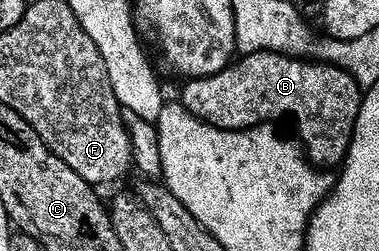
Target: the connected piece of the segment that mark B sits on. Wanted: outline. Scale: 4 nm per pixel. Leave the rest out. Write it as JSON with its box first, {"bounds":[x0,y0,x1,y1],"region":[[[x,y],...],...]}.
{"bounds":[179,51,363,167],"region":[[[259,51],[238,56],[232,63],[224,65],[217,73],[206,77],[191,77],[184,82],[179,100],[183,108],[191,115],[220,129],[252,129],[254,125],[286,121],[295,134],[296,140],[303,146],[303,152],[310,162],[317,167],[340,166],[345,160],[345,152],[355,131],[355,119],[363,90],[355,83],[347,71],[334,65],[327,65],[312,59],[288,57],[286,53]]]}

